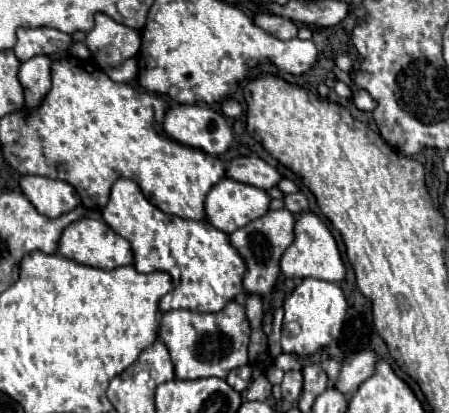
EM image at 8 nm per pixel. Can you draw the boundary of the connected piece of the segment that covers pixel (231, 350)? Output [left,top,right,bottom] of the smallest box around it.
[158,301,250,379]

